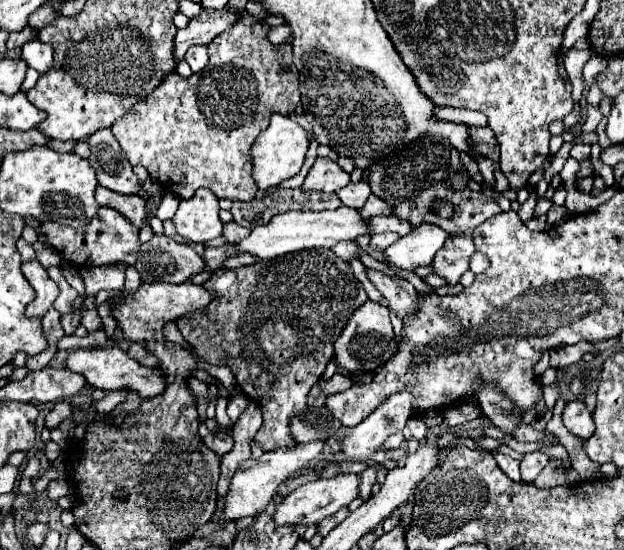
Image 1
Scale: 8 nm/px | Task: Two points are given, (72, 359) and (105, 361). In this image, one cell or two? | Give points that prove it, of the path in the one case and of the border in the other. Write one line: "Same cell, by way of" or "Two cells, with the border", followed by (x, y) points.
Same cell, by way of (88, 357)

